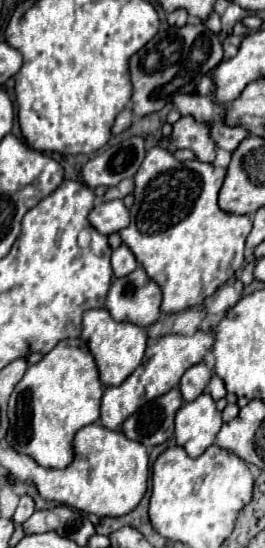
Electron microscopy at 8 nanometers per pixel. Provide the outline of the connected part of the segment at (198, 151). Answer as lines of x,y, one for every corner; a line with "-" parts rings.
182,116
172,130
172,142
166,142
168,150
190,148
198,160
214,162
216,142
210,136
210,122
196,122
192,116

